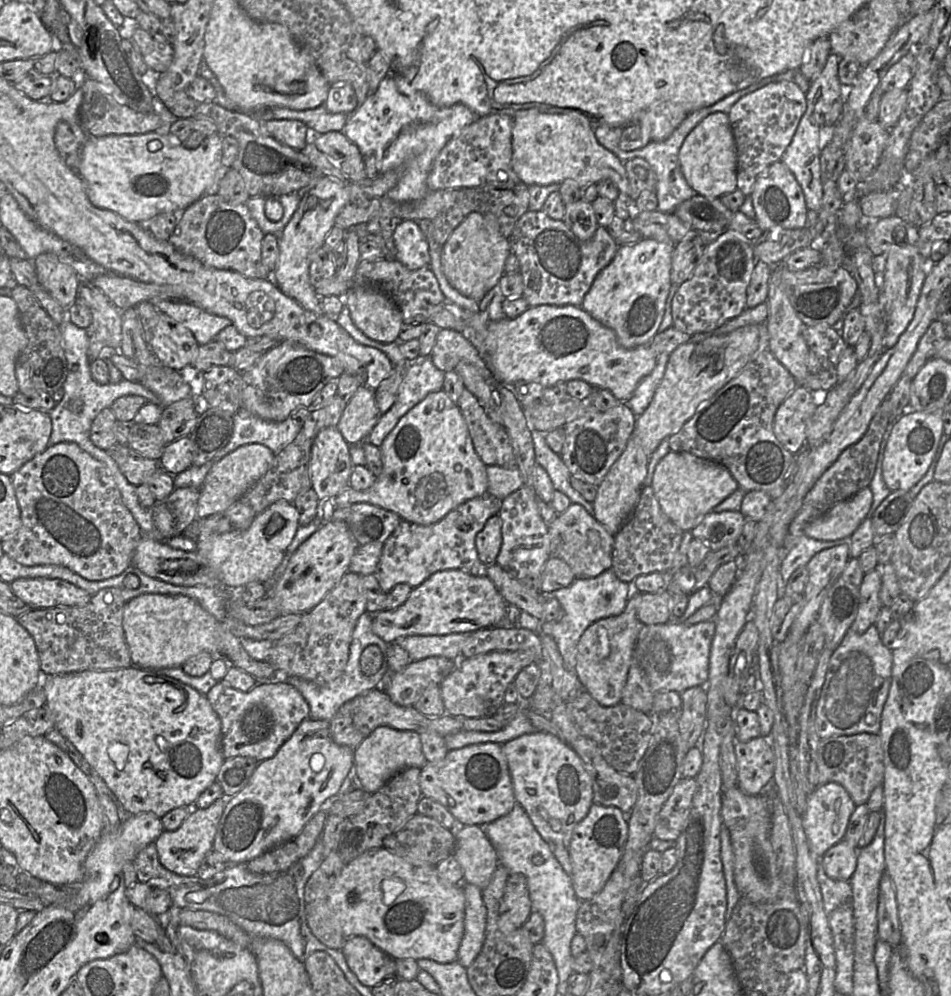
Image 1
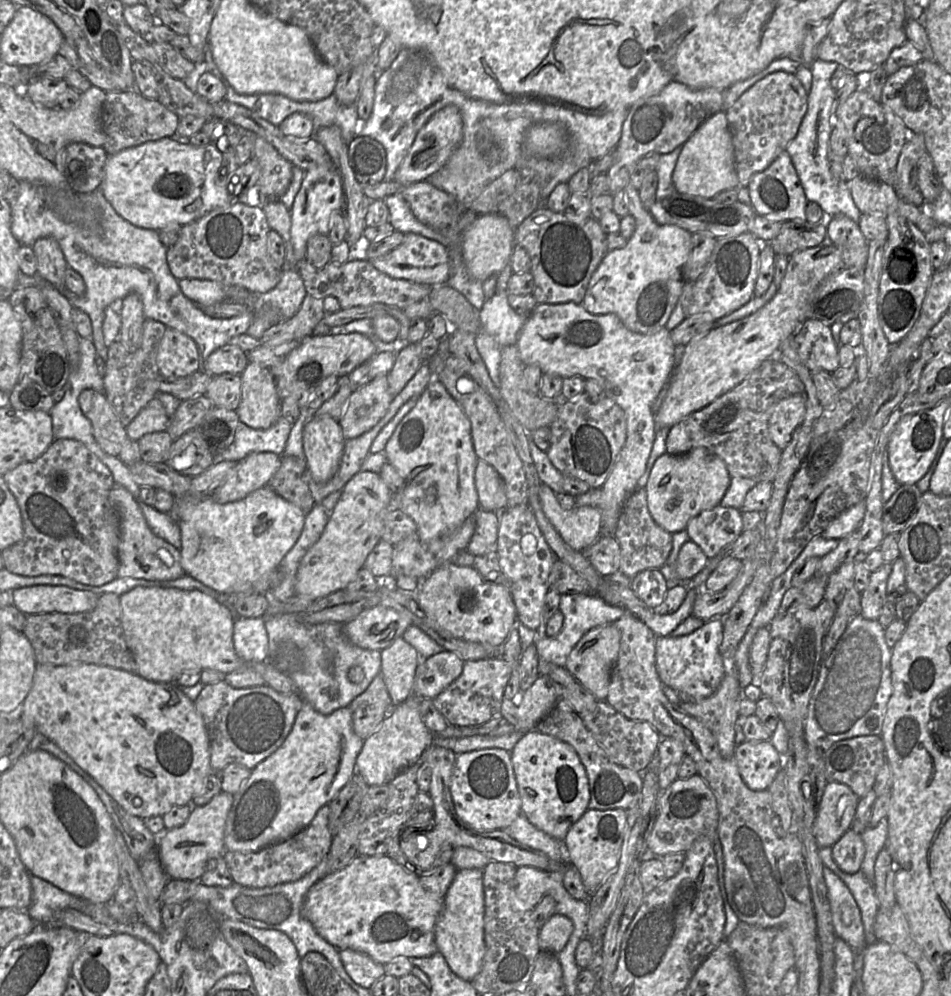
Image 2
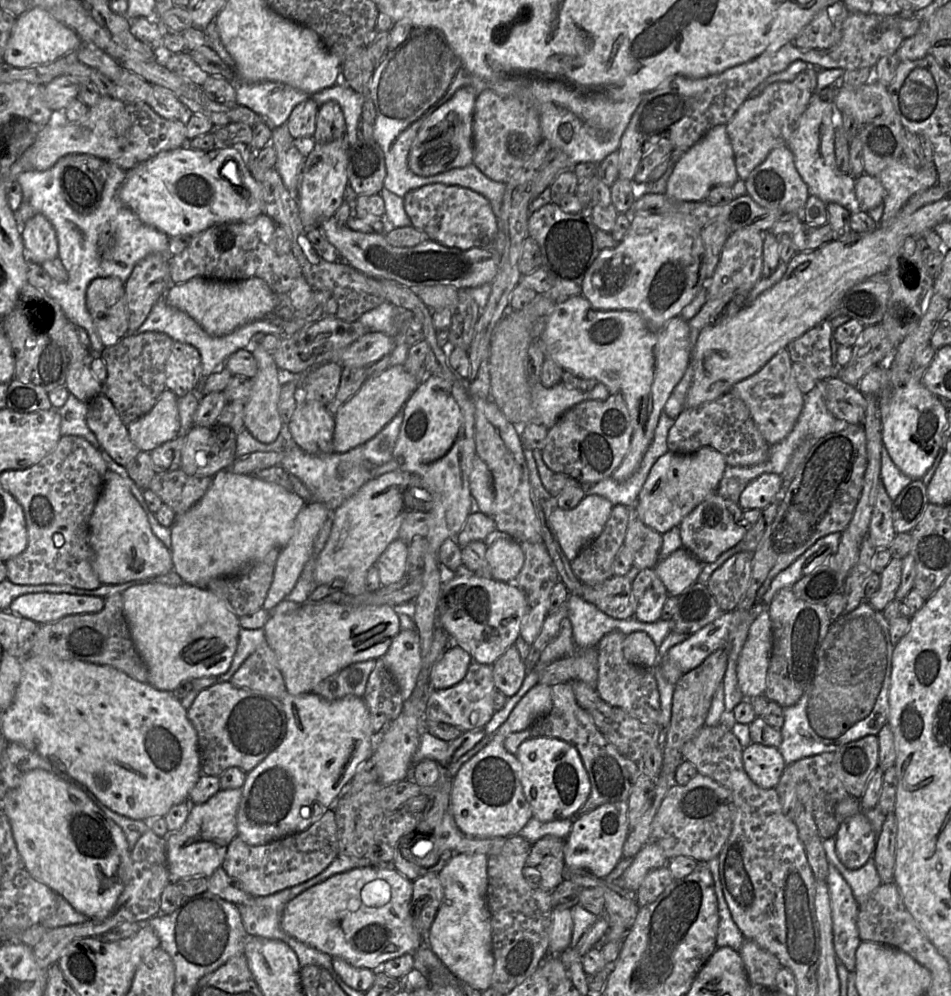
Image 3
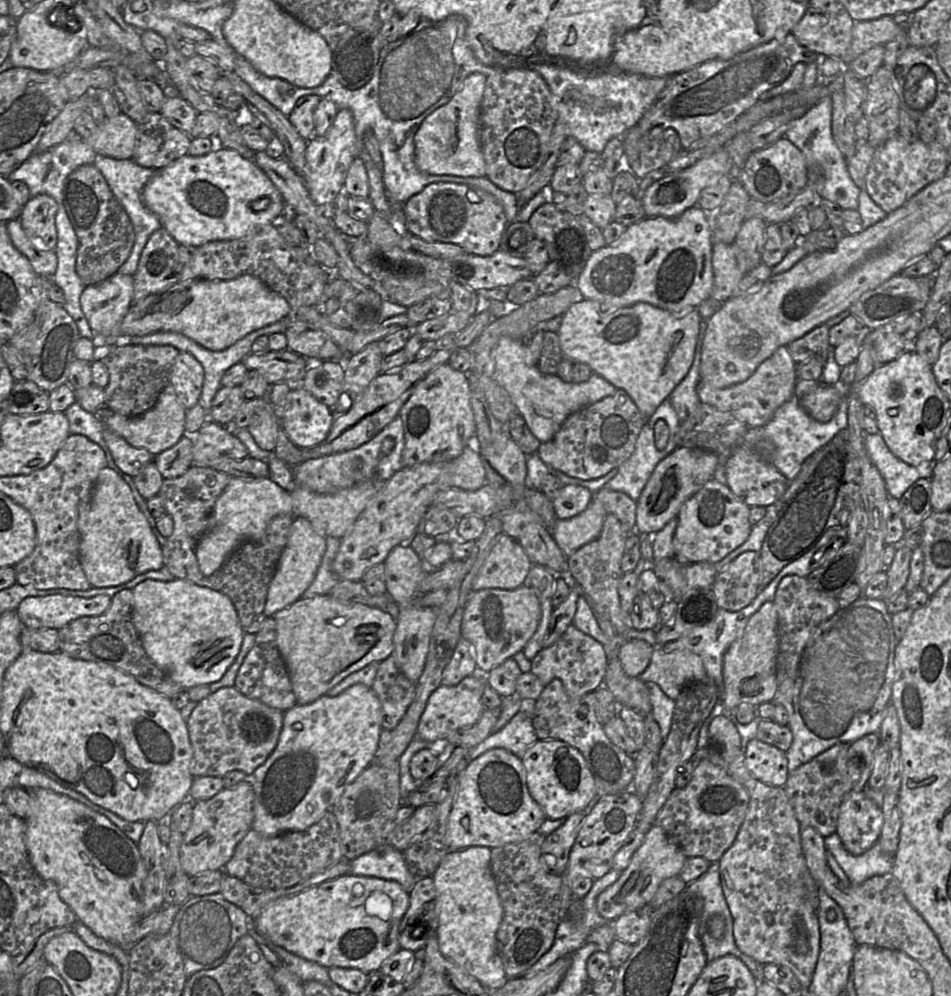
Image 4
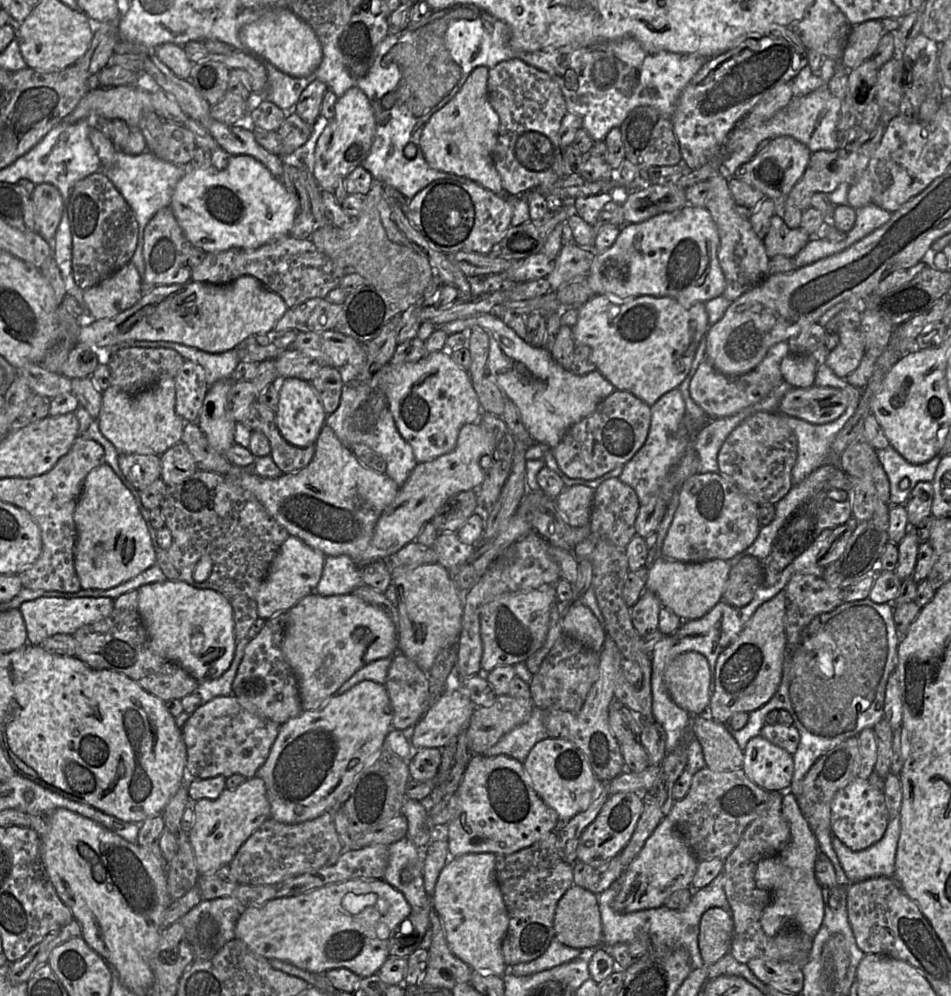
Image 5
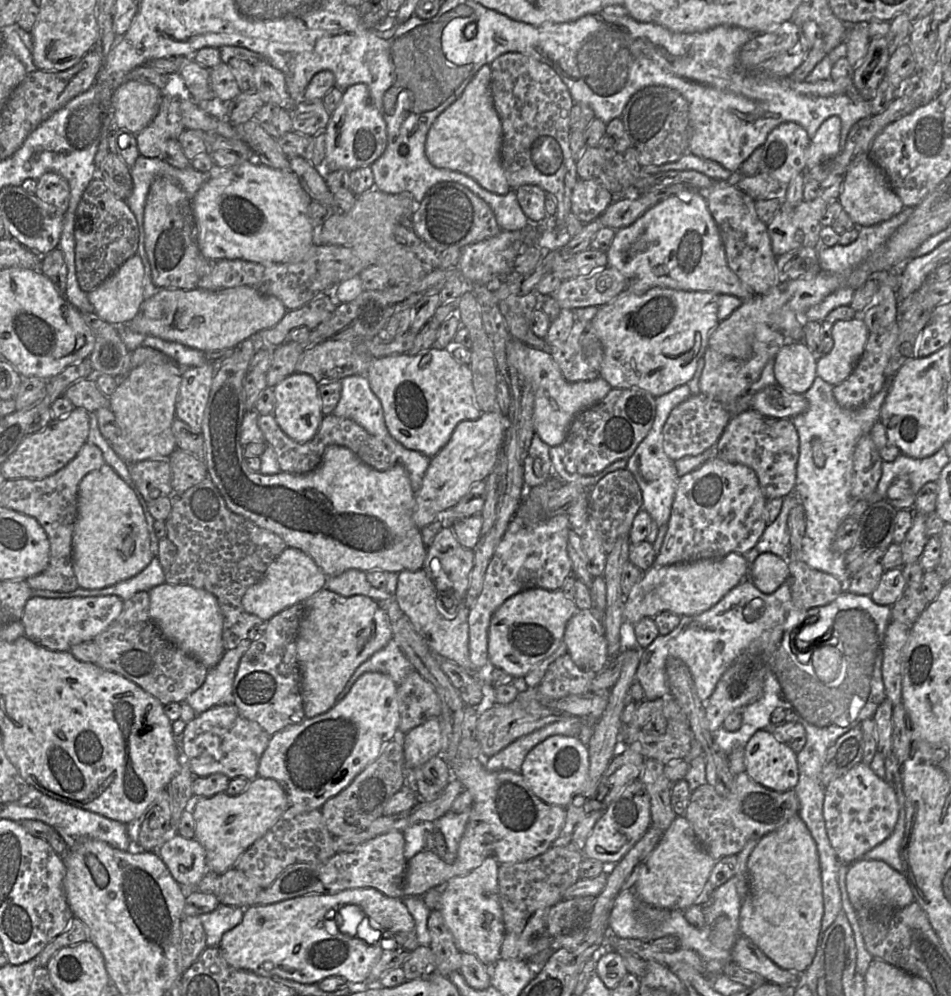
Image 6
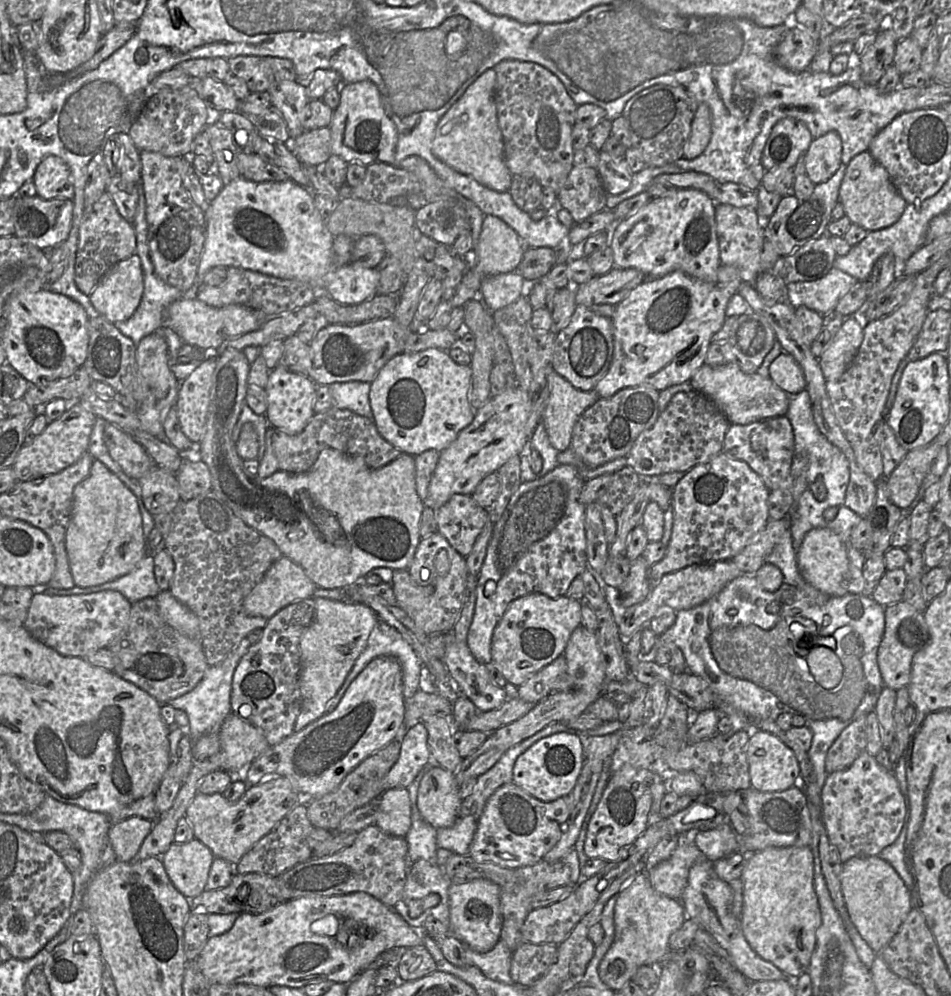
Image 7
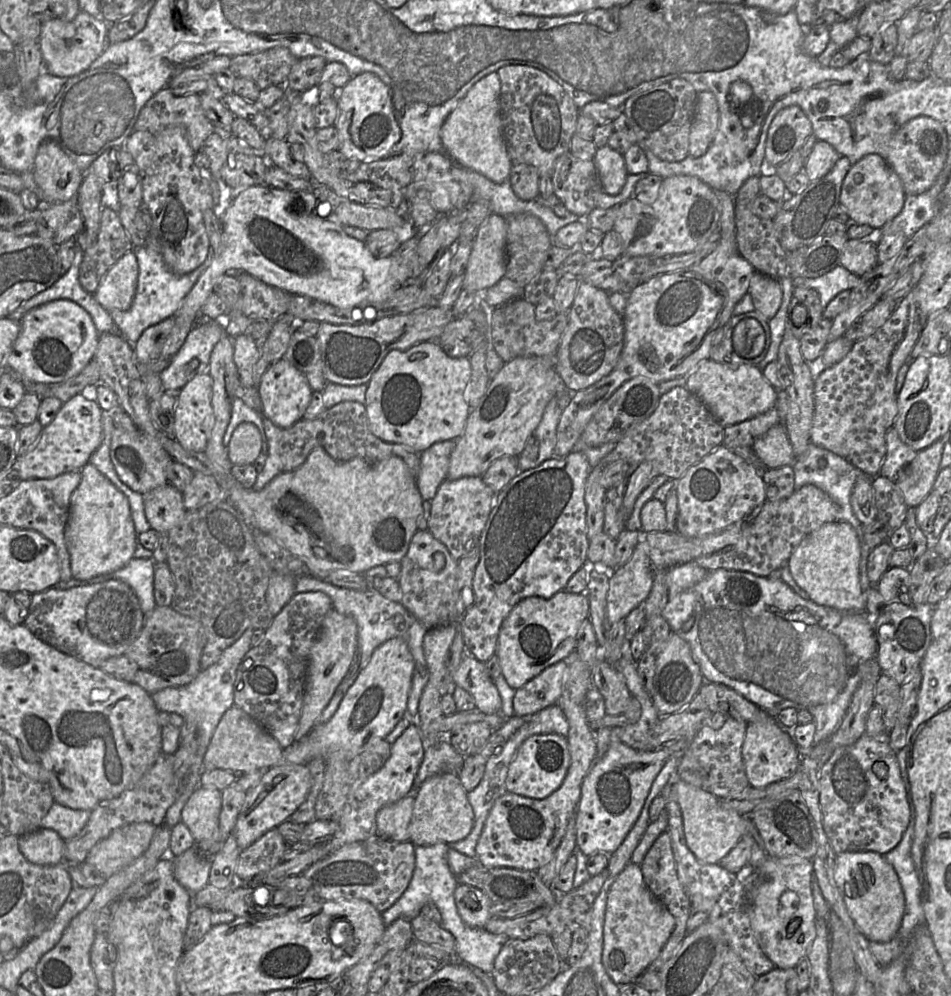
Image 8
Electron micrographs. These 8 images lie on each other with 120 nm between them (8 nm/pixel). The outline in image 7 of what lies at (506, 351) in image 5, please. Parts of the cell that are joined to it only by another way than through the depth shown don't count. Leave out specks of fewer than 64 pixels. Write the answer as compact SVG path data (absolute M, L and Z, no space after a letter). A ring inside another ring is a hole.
M553 368L548 375L548 384L549 398L543 412L543 423L550 444L560 452L570 447L576 421L599 397L594 389L576 389Z

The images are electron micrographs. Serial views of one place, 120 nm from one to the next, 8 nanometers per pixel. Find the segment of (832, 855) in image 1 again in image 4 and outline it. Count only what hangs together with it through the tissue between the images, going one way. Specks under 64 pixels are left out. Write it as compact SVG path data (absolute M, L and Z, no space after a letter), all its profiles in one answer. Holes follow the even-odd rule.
M851 790L843 799L836 833L845 849L861 855L880 838L883 826L881 807L869 799L863 790Z

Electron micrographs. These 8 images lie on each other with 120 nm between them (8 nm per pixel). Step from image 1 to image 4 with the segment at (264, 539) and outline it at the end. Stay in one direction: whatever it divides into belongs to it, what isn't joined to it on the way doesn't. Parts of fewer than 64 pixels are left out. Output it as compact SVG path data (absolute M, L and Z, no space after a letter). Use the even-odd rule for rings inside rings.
M232 477L216 500L208 530L196 545L195 554L200 572L204 576L212 575L242 543L261 539L274 517L292 513L293 500L290 492L269 478Z

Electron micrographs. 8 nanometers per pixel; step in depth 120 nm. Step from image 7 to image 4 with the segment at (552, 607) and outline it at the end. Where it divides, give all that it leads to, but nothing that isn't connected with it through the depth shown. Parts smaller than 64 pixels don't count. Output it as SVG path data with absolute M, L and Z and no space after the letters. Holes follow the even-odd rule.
M524 584L515 589L488 588L471 592L462 617L461 637L472 647L477 671L487 674L507 658L523 651L540 618L539 599L534 590Z

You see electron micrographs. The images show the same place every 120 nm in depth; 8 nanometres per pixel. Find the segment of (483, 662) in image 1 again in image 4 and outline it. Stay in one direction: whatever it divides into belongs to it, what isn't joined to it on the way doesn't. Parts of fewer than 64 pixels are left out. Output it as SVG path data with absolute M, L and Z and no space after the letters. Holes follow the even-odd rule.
M475 673L465 677L457 685L440 685L429 697L417 727L416 736L428 743L446 740L454 731L474 725L485 710L481 697L486 686L484 675Z

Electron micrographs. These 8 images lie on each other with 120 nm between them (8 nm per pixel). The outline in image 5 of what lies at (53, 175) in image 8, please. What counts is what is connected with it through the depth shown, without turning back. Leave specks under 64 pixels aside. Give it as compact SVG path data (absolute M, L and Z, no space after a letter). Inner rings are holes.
M37 184L31 194L34 205L35 232L52 242L63 212L63 199L57 187Z

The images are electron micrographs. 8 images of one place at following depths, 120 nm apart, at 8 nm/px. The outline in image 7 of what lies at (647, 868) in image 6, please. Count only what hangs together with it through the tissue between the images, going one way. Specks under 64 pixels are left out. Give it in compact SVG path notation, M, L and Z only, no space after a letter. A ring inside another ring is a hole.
M692 834L678 836L672 855L646 871L652 887L660 894L681 901L689 870L697 862L707 860L692 840Z

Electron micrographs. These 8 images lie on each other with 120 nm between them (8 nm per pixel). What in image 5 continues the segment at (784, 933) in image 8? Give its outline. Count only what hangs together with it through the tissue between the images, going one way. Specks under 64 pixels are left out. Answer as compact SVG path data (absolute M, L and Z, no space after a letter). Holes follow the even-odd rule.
M793 793L784 794L782 813L790 826L790 840L778 854L761 859L754 875L757 887L769 891L772 896L771 903L763 909L761 927L766 935L774 936L786 926L794 925L814 938L824 918L821 886L815 877L815 861L820 849Z

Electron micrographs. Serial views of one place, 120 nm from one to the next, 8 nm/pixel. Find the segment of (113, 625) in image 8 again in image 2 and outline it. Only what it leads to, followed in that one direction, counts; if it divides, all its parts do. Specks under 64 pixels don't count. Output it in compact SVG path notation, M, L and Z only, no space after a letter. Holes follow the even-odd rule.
M36 585L13 590L12 604L26 616L59 612L74 614L93 610L98 595L67 586Z

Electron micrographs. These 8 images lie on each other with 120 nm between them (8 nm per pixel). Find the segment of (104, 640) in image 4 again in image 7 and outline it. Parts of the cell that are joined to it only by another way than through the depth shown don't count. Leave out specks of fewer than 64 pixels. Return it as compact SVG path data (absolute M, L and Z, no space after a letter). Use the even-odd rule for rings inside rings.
M151 597L132 604L127 627L108 648L117 657L113 672L146 691L161 705L191 691L209 666L200 639L190 638L167 624Z

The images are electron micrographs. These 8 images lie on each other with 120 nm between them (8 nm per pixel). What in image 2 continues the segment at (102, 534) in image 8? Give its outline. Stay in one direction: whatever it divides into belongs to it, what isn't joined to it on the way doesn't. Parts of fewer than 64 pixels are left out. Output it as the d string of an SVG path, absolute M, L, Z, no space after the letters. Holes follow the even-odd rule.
M114 484L108 500L119 517L119 544L117 577L146 580L173 580L184 575L179 549L158 537L148 526L143 512L132 494L123 486Z

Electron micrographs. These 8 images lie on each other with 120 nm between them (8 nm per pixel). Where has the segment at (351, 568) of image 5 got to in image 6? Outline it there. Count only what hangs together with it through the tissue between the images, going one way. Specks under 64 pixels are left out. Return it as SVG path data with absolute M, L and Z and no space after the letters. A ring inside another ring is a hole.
M349 569L337 576L328 577L325 588L344 597L363 595L376 602L394 597L384 588L373 587L366 579L366 572L357 569Z

